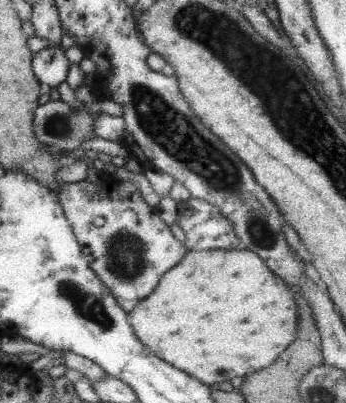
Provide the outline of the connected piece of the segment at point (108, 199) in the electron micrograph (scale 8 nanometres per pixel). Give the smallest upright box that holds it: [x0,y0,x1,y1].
[57,176,188,313]

